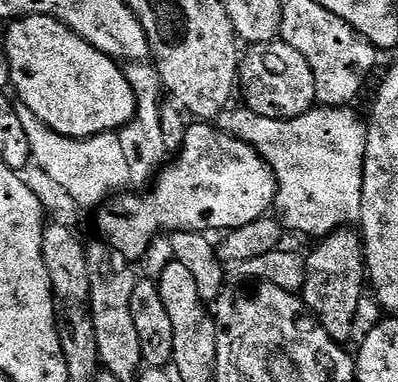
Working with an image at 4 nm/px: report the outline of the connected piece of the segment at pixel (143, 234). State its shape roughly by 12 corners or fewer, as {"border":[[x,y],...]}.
{"border":[[193,122],[145,200],[96,209],[143,255],[160,232],[221,234],[270,215],[277,179],[246,140]]}

